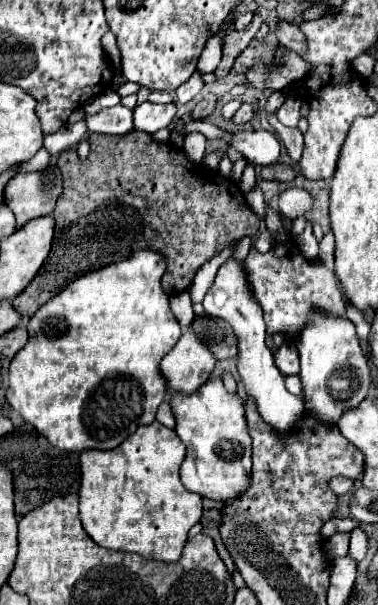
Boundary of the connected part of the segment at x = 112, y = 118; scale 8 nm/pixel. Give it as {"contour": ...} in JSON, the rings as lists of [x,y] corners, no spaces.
{"contour":[[[115,105],[115,107],[101,109],[99,113],[93,115],[85,115],[85,123],[89,133],[125,135],[133,131],[133,111],[123,105]]]}

